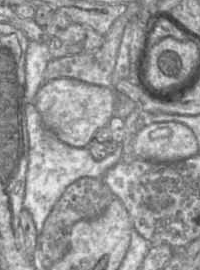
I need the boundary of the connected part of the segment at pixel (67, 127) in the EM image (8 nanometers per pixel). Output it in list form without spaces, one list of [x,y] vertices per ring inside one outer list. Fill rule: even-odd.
[[[57,78],[41,85],[34,105],[44,126],[60,141],[73,147],[88,147],[95,132],[108,125],[115,115],[115,89],[69,78]]]

